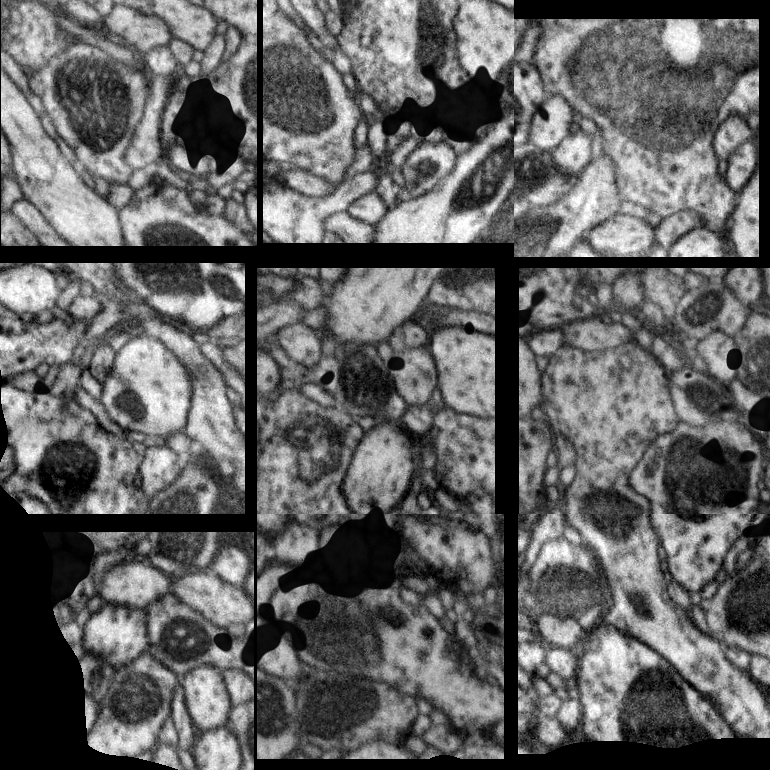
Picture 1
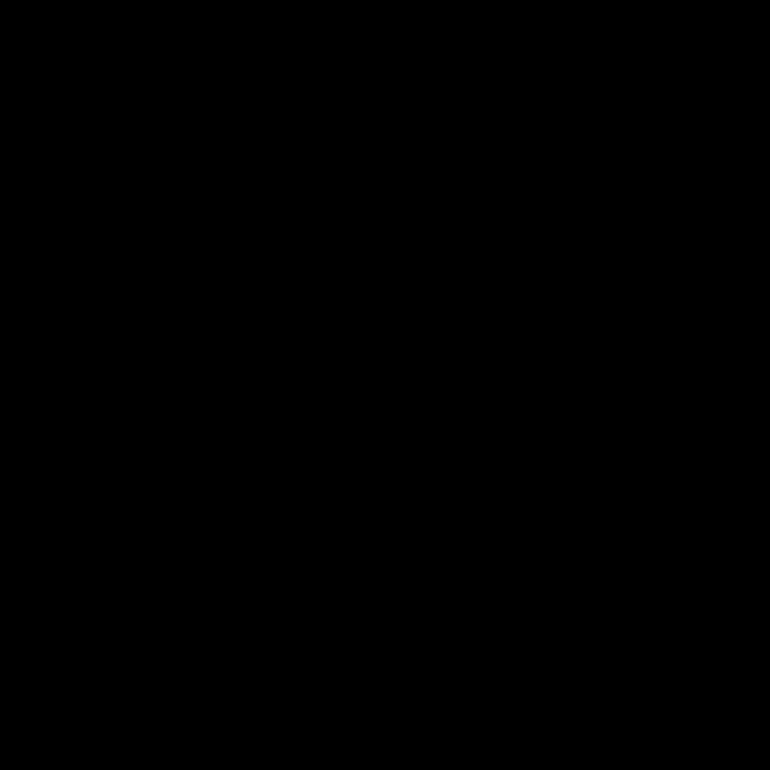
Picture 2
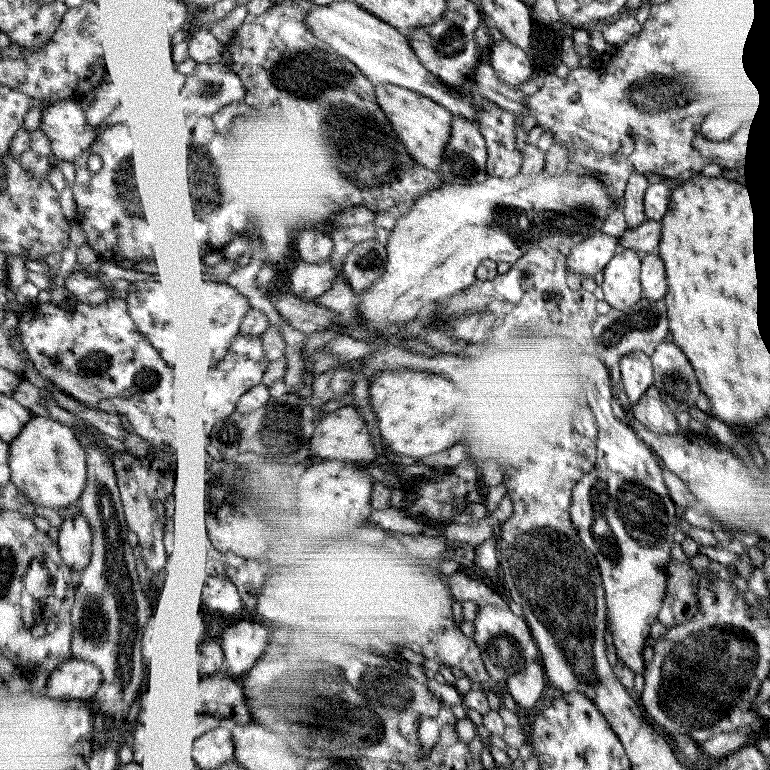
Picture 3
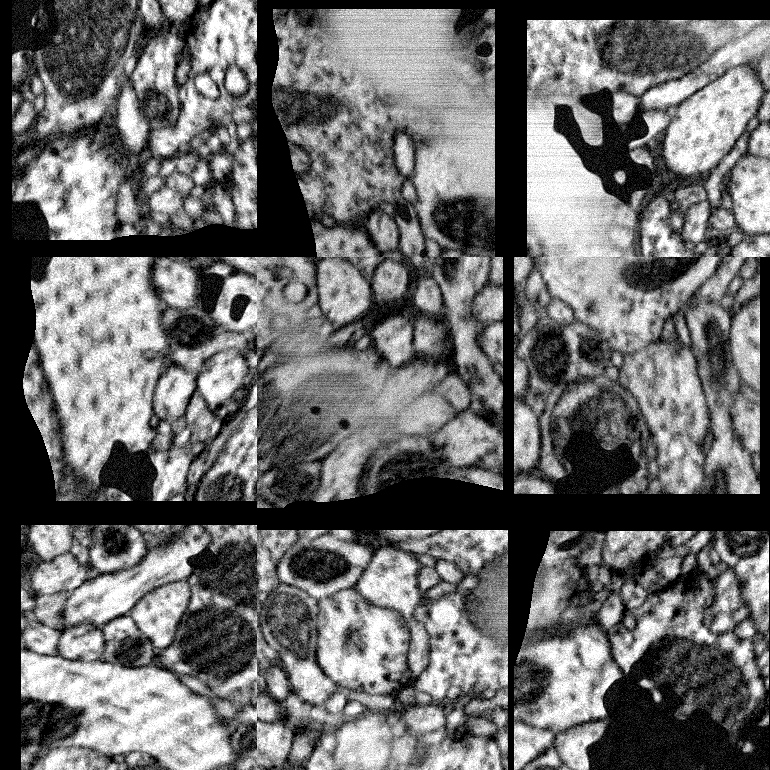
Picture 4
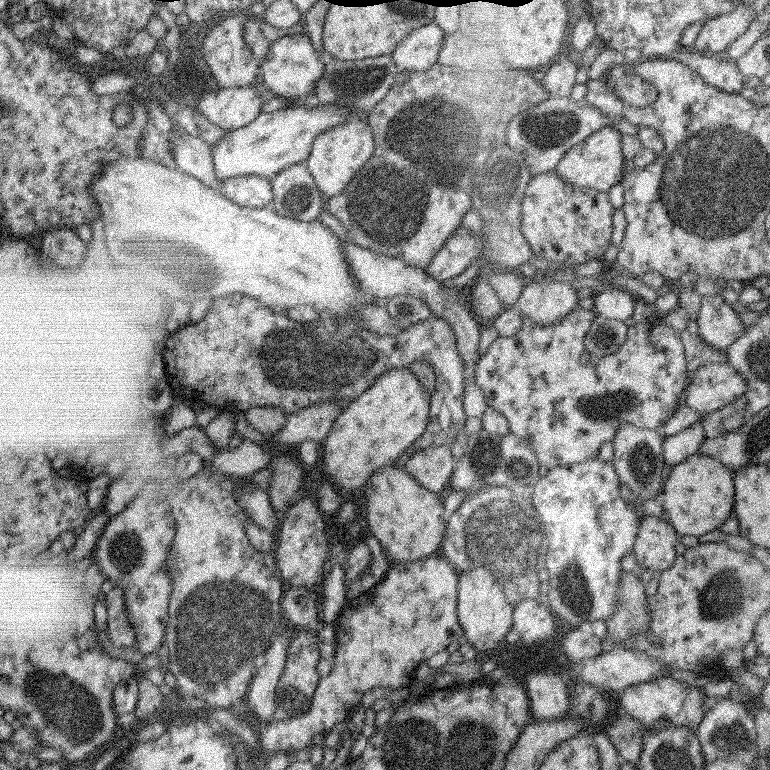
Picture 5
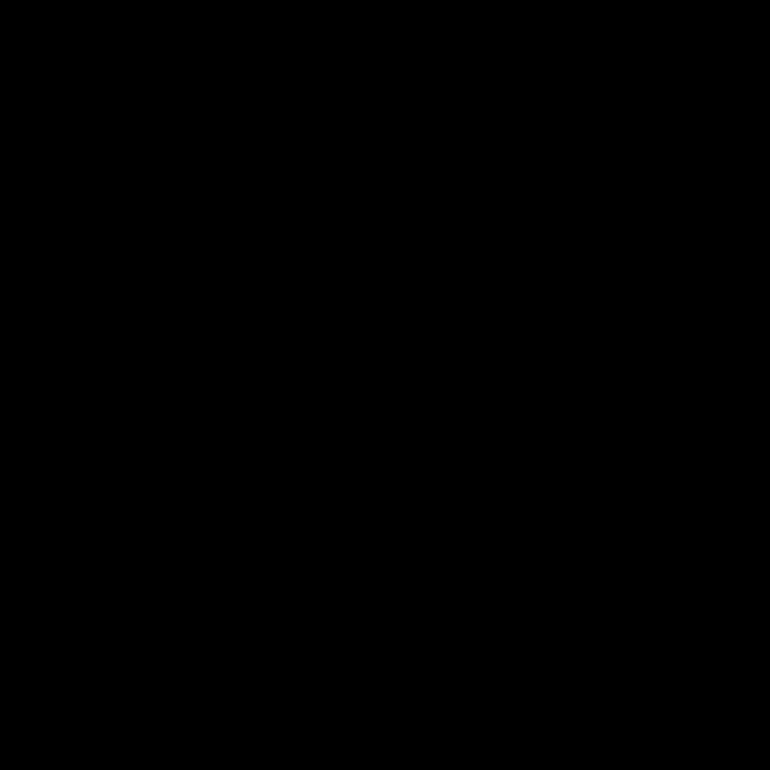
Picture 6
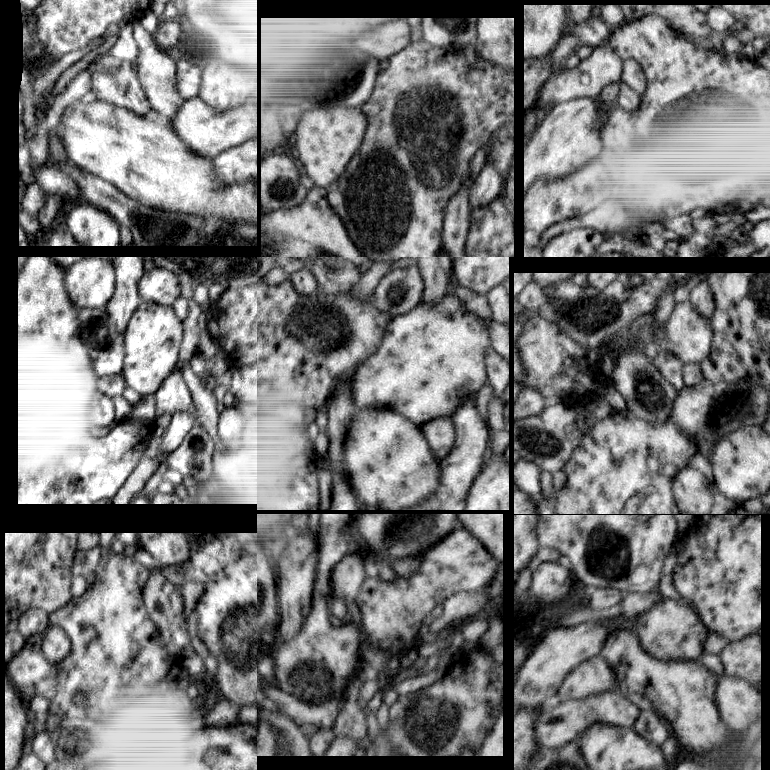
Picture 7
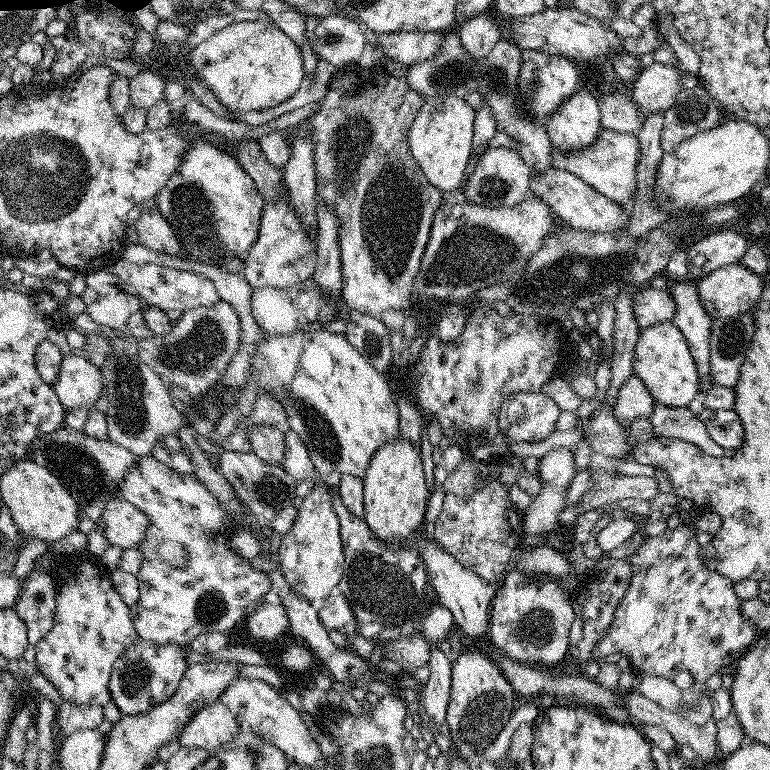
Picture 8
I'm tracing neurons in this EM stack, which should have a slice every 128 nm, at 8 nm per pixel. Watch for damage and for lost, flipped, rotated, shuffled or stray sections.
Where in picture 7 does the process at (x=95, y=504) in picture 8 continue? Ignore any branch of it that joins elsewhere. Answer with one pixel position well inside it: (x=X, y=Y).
(x=704, y=413)

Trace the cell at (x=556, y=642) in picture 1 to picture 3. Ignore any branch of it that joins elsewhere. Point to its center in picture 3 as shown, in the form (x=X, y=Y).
(x=525, y=688)

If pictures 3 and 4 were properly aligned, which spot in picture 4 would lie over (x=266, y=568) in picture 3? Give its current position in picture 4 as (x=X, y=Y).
(x=348, y=269)

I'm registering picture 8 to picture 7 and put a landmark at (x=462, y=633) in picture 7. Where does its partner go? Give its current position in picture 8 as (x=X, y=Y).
(x=337, y=679)

